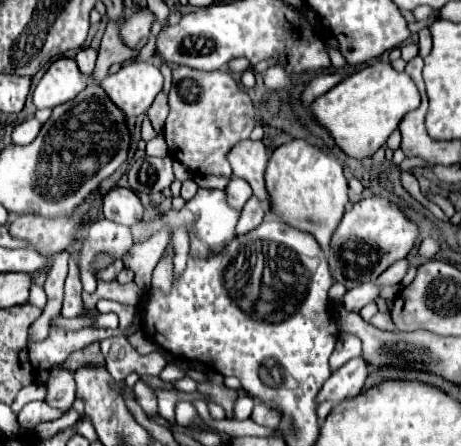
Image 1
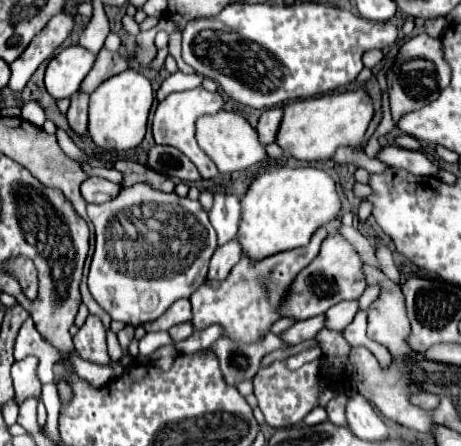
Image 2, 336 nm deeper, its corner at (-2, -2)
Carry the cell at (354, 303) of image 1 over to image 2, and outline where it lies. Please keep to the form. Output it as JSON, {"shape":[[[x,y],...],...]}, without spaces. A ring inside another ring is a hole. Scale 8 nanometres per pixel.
{"shape":[[[315,315],[311,319],[303,319],[303,321],[297,321],[293,327],[289,327],[285,333],[283,333],[283,339],[291,345],[297,345],[305,339],[313,339],[321,329],[325,327],[325,315]]]}

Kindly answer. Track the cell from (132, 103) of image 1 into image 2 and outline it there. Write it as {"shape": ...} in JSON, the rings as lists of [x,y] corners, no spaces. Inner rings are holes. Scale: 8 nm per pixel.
{"shape":[[[127,69],[119,75],[113,75],[111,79],[103,81],[93,93],[89,101],[89,135],[91,139],[109,151],[127,151],[137,147],[147,129],[147,115],[153,105],[153,87],[151,81],[135,71]]]}

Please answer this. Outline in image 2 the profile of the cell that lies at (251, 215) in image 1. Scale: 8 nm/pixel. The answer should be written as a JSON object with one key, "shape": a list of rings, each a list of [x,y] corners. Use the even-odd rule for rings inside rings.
{"shape":[[[229,241],[229,243],[221,245],[213,253],[207,279],[225,279],[241,257],[243,257],[243,251],[241,251],[241,245],[237,241]]]}

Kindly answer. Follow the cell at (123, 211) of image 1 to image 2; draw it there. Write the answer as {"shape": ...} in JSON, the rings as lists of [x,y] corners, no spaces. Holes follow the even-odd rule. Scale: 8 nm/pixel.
{"shape":[[[89,177],[81,185],[81,195],[85,197],[87,203],[107,203],[109,199],[115,199],[119,191],[121,191],[121,185],[101,177]]]}

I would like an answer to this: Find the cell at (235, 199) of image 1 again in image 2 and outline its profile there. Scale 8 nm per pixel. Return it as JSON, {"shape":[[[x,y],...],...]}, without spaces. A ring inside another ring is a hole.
{"shape":[[[213,193],[213,207],[209,219],[217,231],[219,245],[235,239],[239,219],[241,219],[241,197],[235,193]]]}

